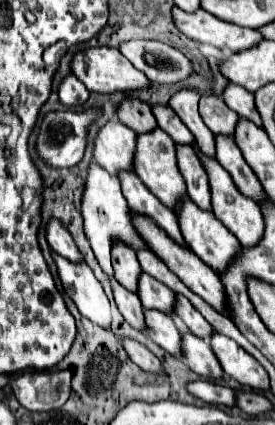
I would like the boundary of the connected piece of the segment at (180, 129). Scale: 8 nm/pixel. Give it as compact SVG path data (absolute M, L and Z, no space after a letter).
M152 106L152 114L158 122L158 126L176 142L176 144L192 144L194 136L190 134L190 130L186 130L186 124L180 122L178 114L174 114L174 110L170 110L170 106Z

